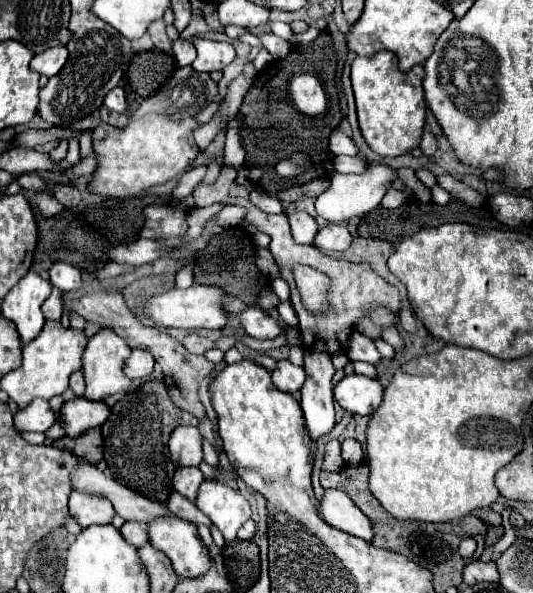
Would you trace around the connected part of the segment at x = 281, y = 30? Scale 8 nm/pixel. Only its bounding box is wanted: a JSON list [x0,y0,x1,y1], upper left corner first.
[271,21,295,41]

